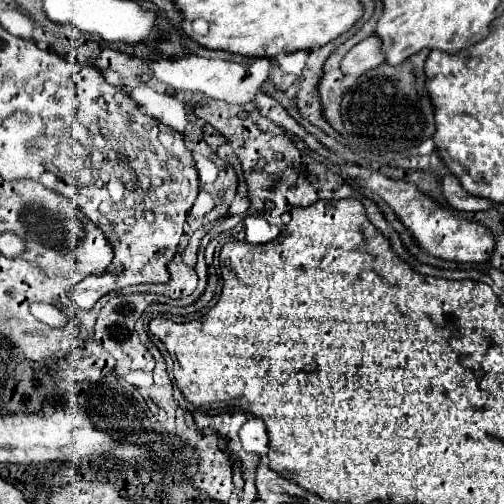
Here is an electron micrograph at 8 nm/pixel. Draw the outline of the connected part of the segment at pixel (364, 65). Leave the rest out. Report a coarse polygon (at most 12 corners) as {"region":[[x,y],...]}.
{"region":[[376,34],[356,44],[342,60],[342,72],[362,76],[384,62]]}

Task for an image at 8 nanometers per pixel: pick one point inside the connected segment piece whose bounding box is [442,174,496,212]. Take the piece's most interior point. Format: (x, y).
(453, 192)

